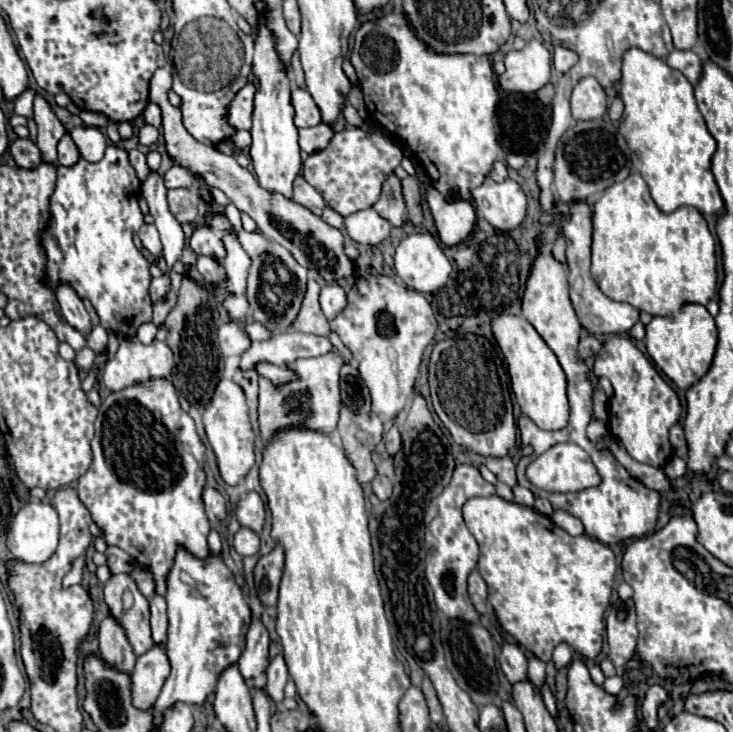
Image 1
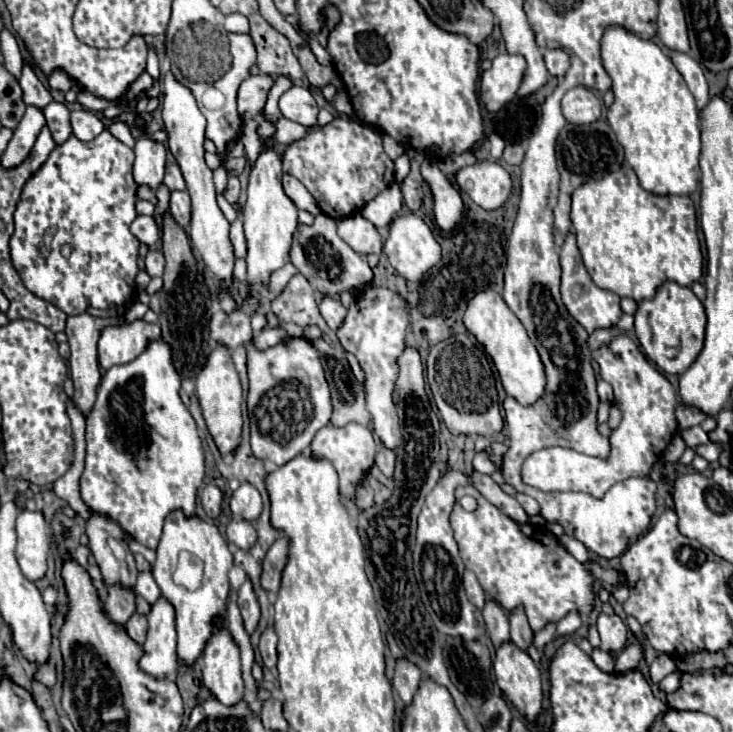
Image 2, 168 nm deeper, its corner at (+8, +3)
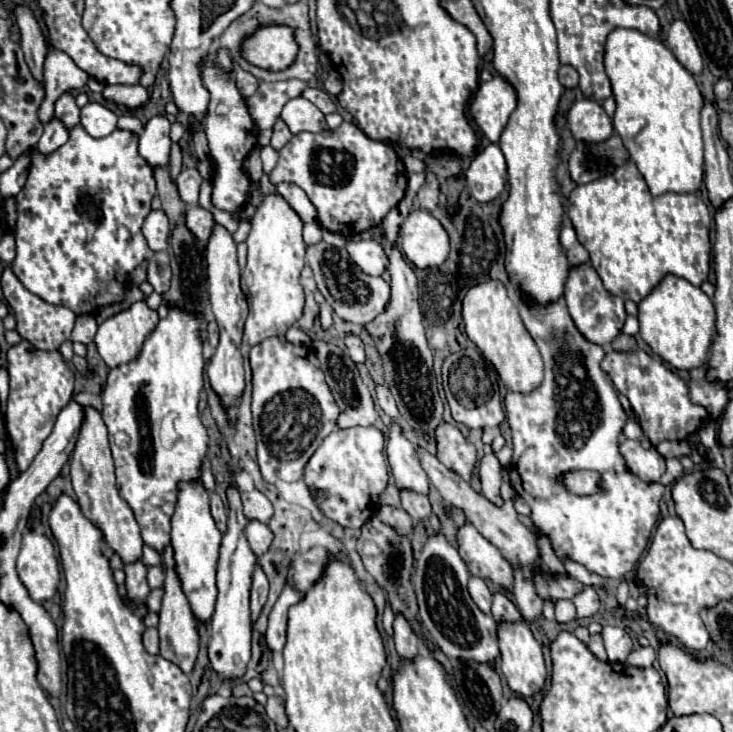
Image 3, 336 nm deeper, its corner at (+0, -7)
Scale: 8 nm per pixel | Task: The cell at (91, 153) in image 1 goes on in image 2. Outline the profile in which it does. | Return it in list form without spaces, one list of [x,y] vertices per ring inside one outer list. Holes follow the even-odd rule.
[[[89,109],[71,111],[71,127],[73,127],[75,137],[79,137],[81,141],[91,141],[105,129],[105,125],[97,117],[97,113],[89,111]]]

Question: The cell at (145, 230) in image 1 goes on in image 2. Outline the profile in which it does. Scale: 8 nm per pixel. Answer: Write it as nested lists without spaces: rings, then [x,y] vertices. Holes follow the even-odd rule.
[[[139,215],[133,223],[131,223],[131,233],[145,243],[147,247],[153,247],[159,241],[159,227],[155,223],[153,215]]]

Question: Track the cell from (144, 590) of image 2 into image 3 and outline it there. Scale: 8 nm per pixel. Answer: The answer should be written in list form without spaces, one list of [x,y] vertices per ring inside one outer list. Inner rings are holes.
[[[161,565],[149,569],[149,573],[147,573],[147,581],[149,581],[149,587],[151,587],[151,589],[161,587],[161,585],[163,585],[163,579],[165,579],[165,577],[163,577],[163,571],[161,571]]]

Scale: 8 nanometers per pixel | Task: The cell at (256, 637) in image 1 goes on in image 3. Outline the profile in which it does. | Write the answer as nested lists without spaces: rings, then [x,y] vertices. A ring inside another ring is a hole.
[[[255,567],[253,571],[253,587],[251,587],[251,621],[255,623],[261,615],[261,609],[267,601],[267,591],[269,591],[269,583],[265,579],[265,573]]]

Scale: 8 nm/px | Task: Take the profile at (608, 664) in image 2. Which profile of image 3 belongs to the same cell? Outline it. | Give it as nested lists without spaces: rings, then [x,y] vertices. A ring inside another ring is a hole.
[[[593,635],[591,641],[589,641],[589,651],[601,659],[601,661],[607,661],[607,653],[605,653],[605,647],[603,647],[603,641],[601,641],[601,635]]]

